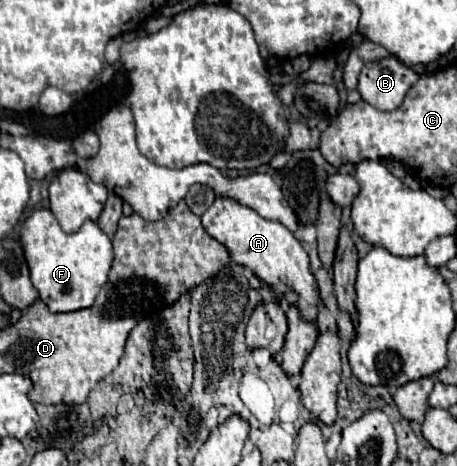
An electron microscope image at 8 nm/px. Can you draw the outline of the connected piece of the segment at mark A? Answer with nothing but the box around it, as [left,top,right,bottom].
[201,198,321,324]

